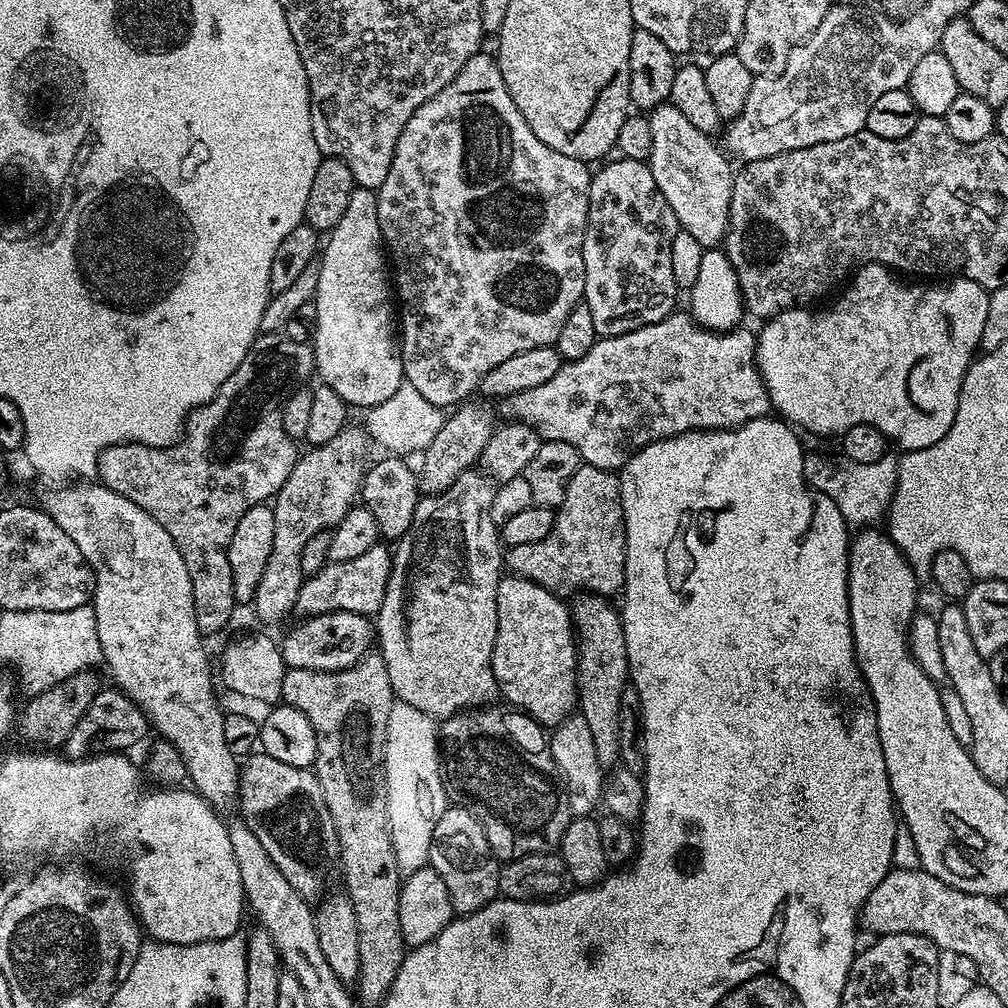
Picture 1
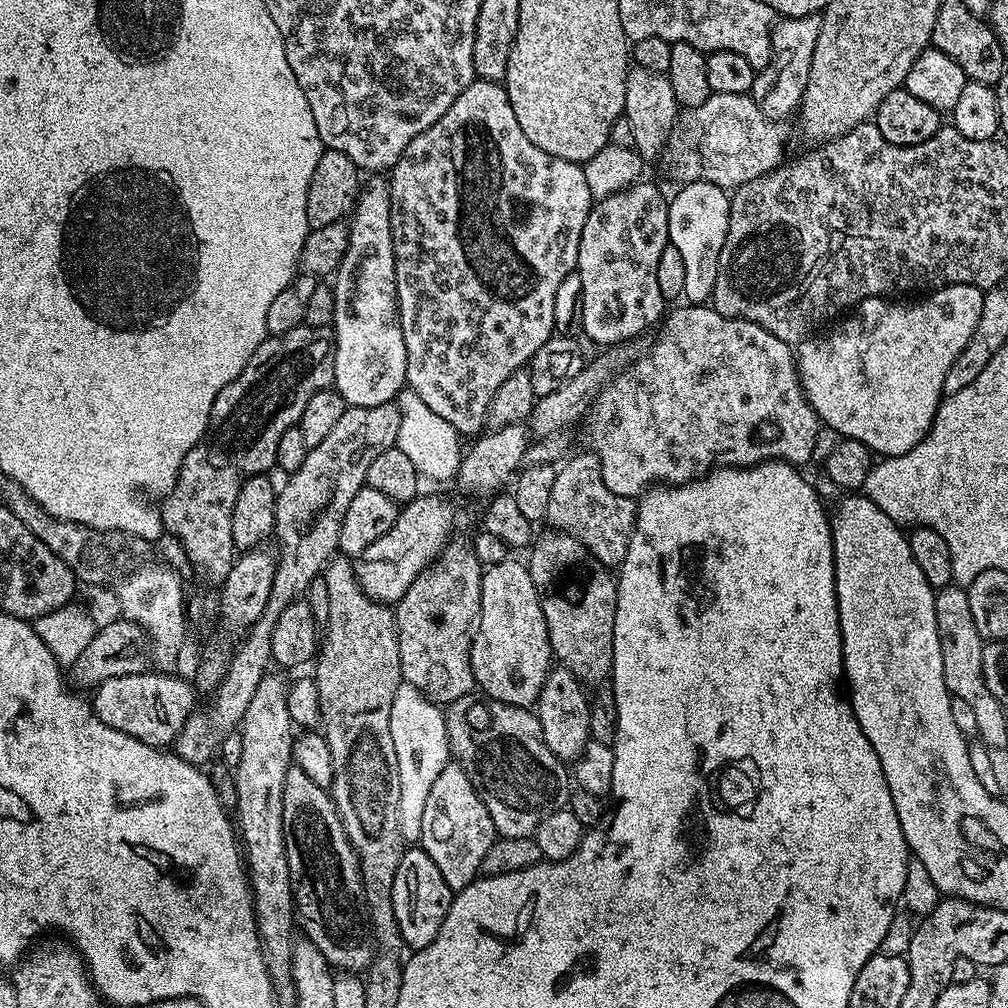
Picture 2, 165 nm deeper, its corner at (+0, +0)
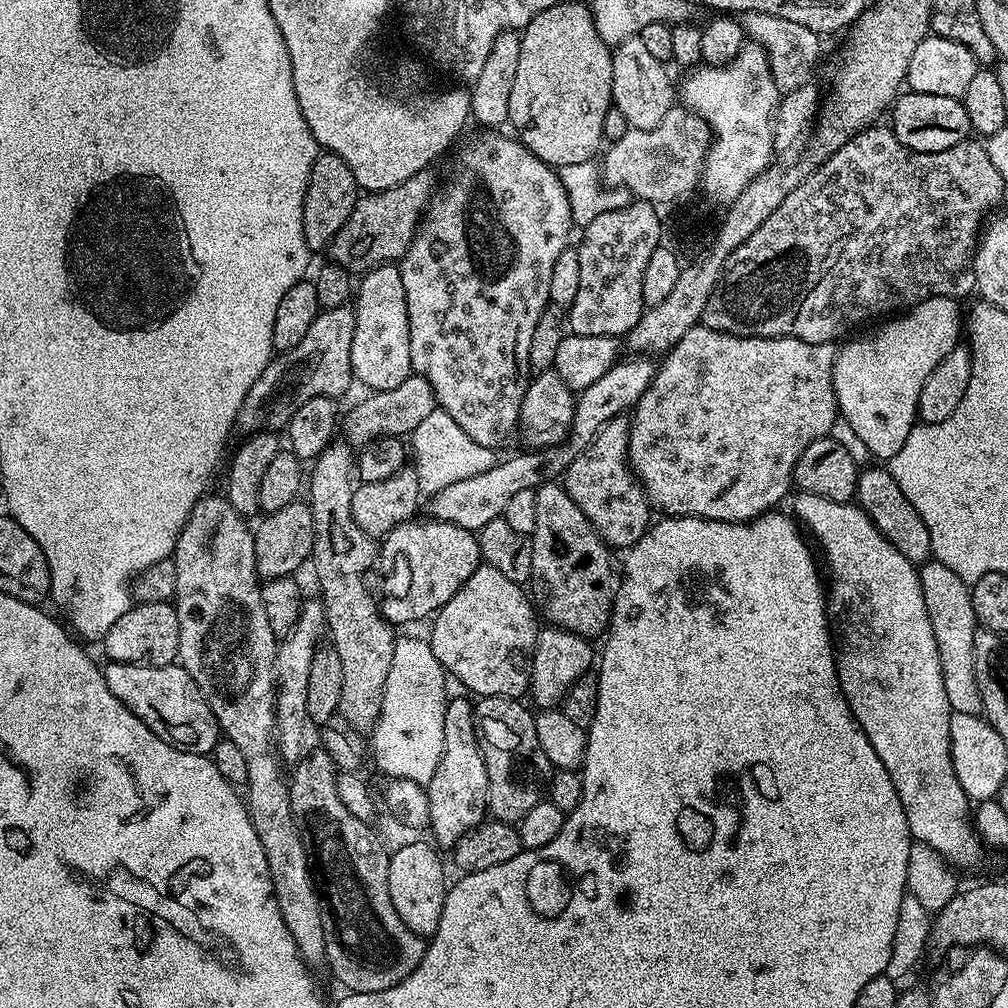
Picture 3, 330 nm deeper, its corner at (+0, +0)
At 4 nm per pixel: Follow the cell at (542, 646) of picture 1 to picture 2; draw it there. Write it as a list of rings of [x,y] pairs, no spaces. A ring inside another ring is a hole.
[[[509,558],[485,567],[480,617],[472,634],[470,666],[476,688],[491,700],[531,709],[542,694],[542,686],[554,667],[554,657],[540,595],[530,578],[527,563],[520,561],[519,564],[515,558]]]

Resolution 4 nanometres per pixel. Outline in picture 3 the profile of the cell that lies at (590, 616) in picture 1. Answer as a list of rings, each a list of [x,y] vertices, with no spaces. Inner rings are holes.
[[[563,483],[541,484],[536,489],[538,522],[531,534],[532,578],[530,592],[539,615],[549,625],[585,638],[603,637],[612,619],[614,576],[612,560],[594,526],[582,514]]]

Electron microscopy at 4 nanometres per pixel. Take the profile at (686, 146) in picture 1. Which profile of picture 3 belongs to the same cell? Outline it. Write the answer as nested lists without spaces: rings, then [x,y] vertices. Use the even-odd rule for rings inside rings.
[[[639,38],[623,40],[615,45],[612,53],[612,103],[626,117],[629,128],[650,130],[666,118],[674,106],[672,99],[677,99],[678,92],[672,88],[665,61],[654,58]]]

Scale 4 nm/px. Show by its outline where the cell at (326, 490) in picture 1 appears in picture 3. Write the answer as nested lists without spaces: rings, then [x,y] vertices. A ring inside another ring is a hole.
[[[410,375],[402,386],[394,386],[394,390],[385,392],[372,392],[368,394],[361,404],[356,404],[348,412],[348,417],[342,420],[342,436],[349,445],[363,446],[371,444],[374,440],[379,440],[386,436],[407,437],[422,423],[426,414],[430,414],[438,407],[436,395],[426,382],[426,378],[418,375]]]

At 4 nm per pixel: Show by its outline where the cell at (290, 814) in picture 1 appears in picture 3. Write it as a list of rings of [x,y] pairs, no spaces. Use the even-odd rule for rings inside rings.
[[[317,746],[305,752],[301,760],[295,761],[293,768],[296,769],[290,775],[288,787],[292,799],[292,817],[308,855],[316,892],[320,896],[322,930],[326,930],[327,967],[332,967],[333,974],[345,984],[348,992],[390,990],[390,986],[402,983],[418,966],[424,957],[426,940],[405,926],[402,918],[398,918],[398,910],[394,910],[394,902],[390,902],[389,849],[384,849],[379,838],[368,829],[369,821],[354,818],[342,798],[338,798],[338,769],[323,747]]]

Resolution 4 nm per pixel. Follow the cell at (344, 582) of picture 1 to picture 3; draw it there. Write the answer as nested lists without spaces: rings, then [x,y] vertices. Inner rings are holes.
[[[628,358],[618,362],[598,382],[586,386],[576,396],[576,409],[572,419],[572,428],[568,432],[566,442],[553,444],[550,448],[523,450],[513,460],[504,460],[493,463],[490,470],[476,474],[474,478],[464,478],[454,486],[446,486],[446,490],[431,497],[431,519],[445,520],[448,524],[457,524],[463,528],[479,530],[486,526],[486,522],[503,517],[506,506],[513,494],[521,490],[539,488],[541,484],[550,484],[559,481],[564,471],[570,466],[572,459],[584,451],[604,427],[616,416],[624,416],[638,401],[650,386],[657,370],[655,363],[651,364],[648,358]]]

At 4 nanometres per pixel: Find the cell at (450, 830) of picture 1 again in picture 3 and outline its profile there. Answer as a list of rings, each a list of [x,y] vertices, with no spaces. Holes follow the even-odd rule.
[[[467,695],[464,696],[448,701],[446,714],[442,718],[442,758],[438,762],[438,770],[434,770],[434,778],[426,785],[429,800],[428,824],[433,836],[431,839],[441,849],[448,850],[455,849],[467,832],[472,832],[479,824],[483,824],[488,812],[486,762],[484,755],[480,753],[480,745],[476,742],[476,727],[472,718],[474,704],[471,699],[467,700]]]

